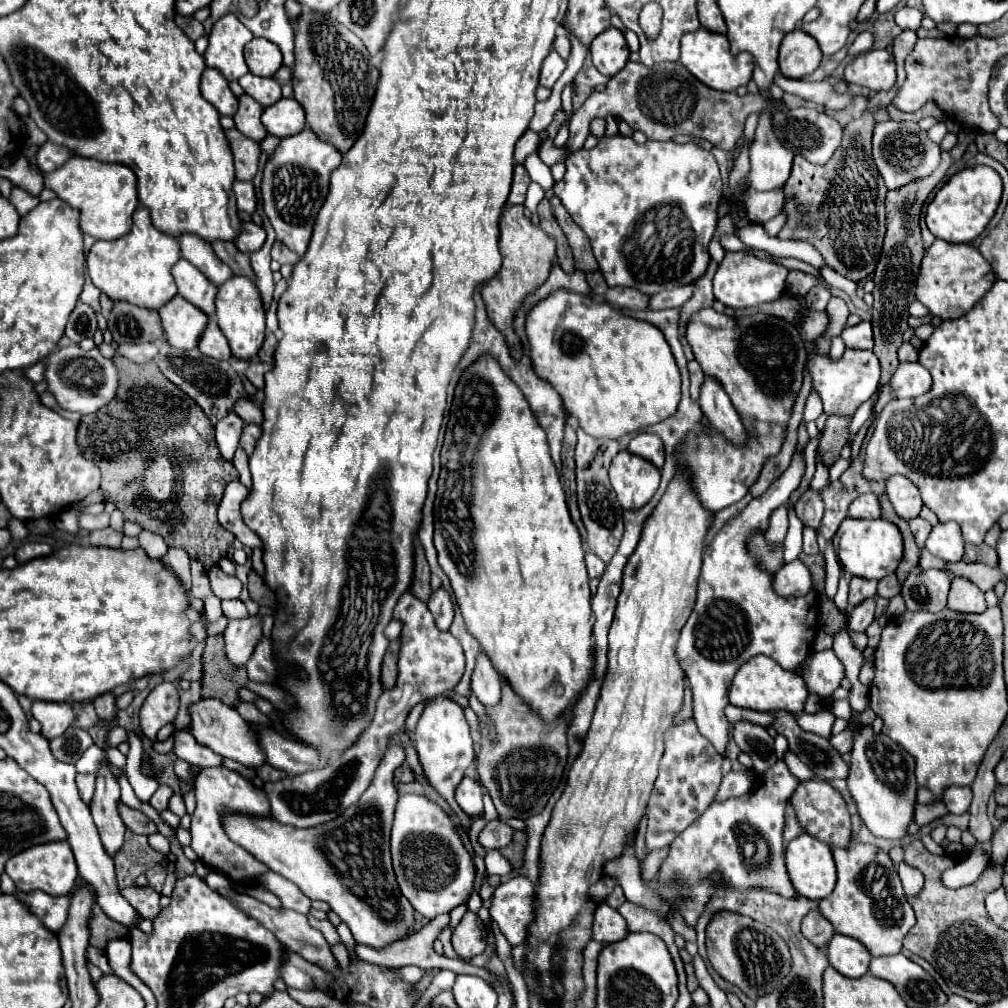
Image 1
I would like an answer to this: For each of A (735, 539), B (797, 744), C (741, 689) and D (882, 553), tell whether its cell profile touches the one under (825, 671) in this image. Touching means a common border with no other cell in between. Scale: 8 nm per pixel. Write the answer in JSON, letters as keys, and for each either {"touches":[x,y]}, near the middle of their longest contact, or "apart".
{"A":{"touches":[804,658]},"B":"apart","C":{"touches":[804,682]},"D":"apart"}

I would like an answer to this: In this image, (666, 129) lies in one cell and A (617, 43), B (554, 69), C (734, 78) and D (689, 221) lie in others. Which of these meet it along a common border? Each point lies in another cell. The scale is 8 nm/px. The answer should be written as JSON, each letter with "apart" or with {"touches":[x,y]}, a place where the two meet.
{"A":{"touches":[620,69]},"B":"apart","C":{"touches":[702,82]},"D":{"touches":[659,139]}}

